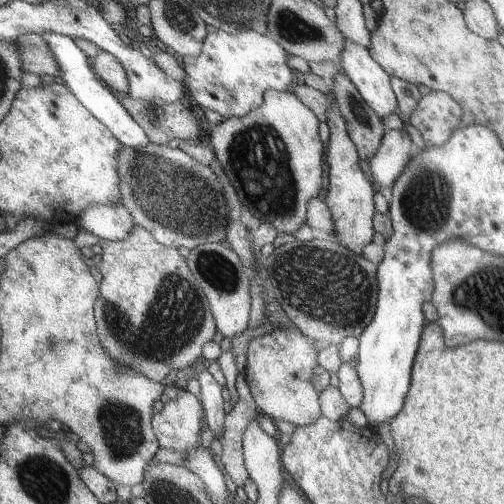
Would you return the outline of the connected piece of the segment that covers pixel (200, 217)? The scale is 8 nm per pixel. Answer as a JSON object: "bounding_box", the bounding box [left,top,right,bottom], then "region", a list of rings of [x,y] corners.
{"bounding_box":[119,143,230,249],"region":[[[149,143],[126,147],[119,154],[122,175],[122,205],[128,208],[134,225],[151,232],[163,245],[194,249],[205,243],[220,243],[226,236],[230,208],[220,179],[210,166],[202,166],[180,149]]]}

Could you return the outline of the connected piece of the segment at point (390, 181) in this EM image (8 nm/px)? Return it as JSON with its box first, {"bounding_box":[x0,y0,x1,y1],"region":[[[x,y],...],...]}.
{"bounding_box":[366,130,415,191],"region":[[[406,130],[384,132],[378,152],[371,160],[366,160],[376,188],[380,191],[393,188],[415,151],[415,145]]]}

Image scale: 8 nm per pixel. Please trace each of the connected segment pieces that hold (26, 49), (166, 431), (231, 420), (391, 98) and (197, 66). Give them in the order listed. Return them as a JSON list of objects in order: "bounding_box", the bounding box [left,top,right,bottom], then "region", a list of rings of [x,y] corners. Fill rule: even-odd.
[{"bounding_box":[14,33,61,77],"region":[[[29,33],[14,39],[23,51],[23,70],[44,77],[60,77],[61,71],[51,47],[40,33]]]},{"bounding_box":[152,390,204,452],"region":[[[179,390],[178,397],[153,416],[152,427],[160,449],[183,452],[200,442],[204,414],[200,395]]]},{"bounding_box":[219,373,259,492],"region":[[[239,373],[237,376],[236,390],[239,394],[239,400],[234,404],[232,410],[225,414],[223,428],[219,436],[222,445],[220,459],[222,459],[224,469],[242,492],[242,487],[250,478],[243,456],[243,434],[250,424],[250,420],[259,418],[259,415],[257,412],[258,404],[244,374]]]},{"bounding_box":[340,40,399,122],"region":[[[346,40],[340,68],[382,122],[395,114],[399,102],[390,86],[390,75],[379,66],[368,48]]]},{"bounding_box":[180,29,292,119],"region":[[[247,29],[238,30],[235,34],[214,30],[203,42],[202,53],[198,57],[185,55],[180,64],[185,75],[184,86],[190,92],[190,102],[201,111],[213,110],[224,119],[244,117],[263,105],[264,94],[268,89],[286,91],[292,83],[292,70],[286,66],[283,48],[270,35],[257,34]]]}]

